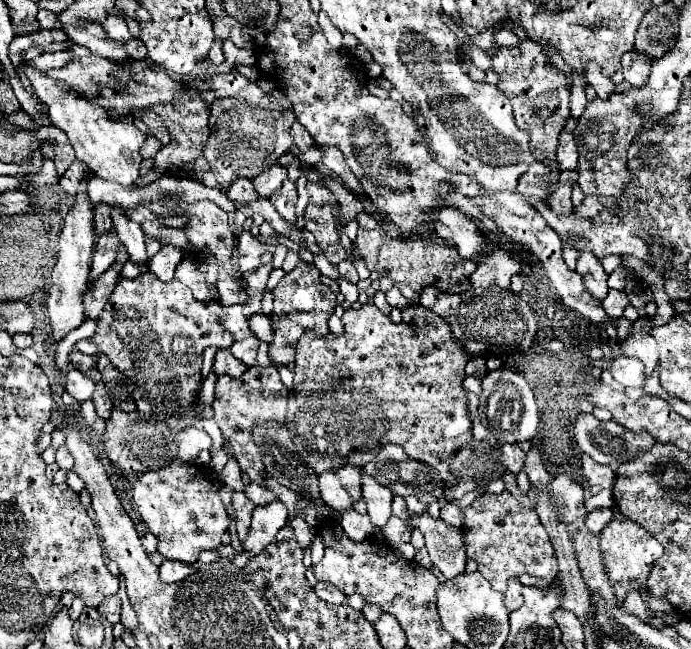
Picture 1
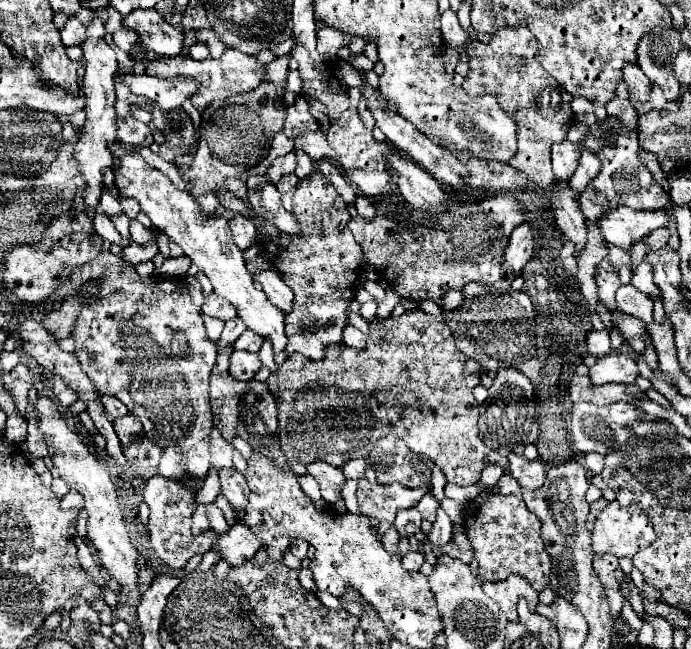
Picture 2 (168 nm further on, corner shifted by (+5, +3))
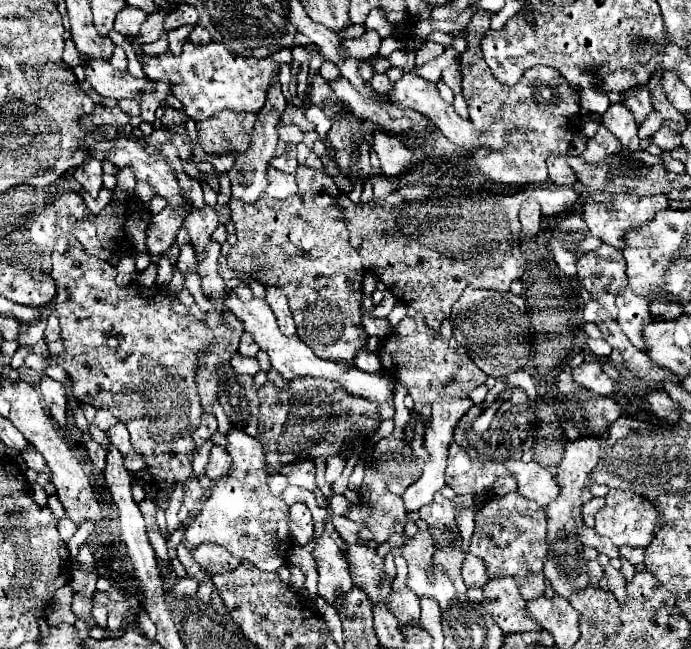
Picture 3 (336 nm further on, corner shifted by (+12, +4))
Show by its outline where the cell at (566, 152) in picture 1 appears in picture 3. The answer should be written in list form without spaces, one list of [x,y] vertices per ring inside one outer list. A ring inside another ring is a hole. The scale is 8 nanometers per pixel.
[[[568,153],[548,157],[548,177],[552,183],[558,183],[558,185],[574,185],[576,183],[576,175],[568,165]]]

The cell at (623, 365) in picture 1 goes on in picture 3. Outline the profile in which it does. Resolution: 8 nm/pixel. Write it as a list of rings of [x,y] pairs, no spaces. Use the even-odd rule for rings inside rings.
[[[584,361],[580,367],[572,371],[572,377],[578,385],[598,393],[598,395],[612,395],[614,393],[614,381],[604,373],[600,361]]]

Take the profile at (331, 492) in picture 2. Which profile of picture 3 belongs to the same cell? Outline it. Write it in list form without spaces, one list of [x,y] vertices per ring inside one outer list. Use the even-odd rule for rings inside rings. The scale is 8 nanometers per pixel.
[[[310,459],[284,465],[284,467],[280,467],[280,473],[288,475],[292,485],[298,485],[298,487],[304,487],[310,491],[316,489],[316,481],[314,481],[316,479],[316,467],[314,467],[314,461],[310,461]]]

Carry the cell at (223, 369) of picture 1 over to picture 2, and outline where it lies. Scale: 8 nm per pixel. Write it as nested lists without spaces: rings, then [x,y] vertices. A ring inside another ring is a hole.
[[[233,350],[231,354],[231,376],[237,380],[253,380],[257,370],[261,368],[261,360],[257,354],[245,350]]]

